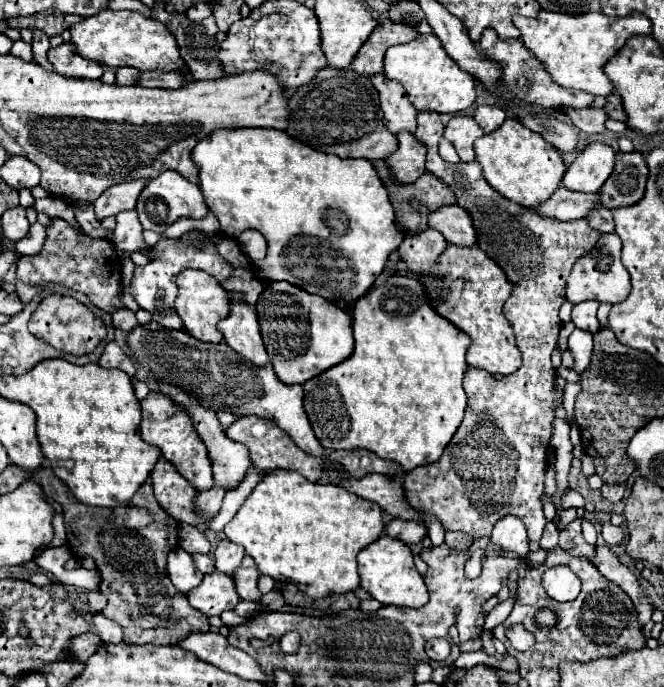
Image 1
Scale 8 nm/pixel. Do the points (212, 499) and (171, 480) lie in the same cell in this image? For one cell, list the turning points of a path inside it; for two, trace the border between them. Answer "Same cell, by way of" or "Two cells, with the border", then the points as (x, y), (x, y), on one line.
Two cells, with the border (196, 526), (203, 519), (203, 517), (197, 514), (195, 504), (196, 495), (199, 492)

